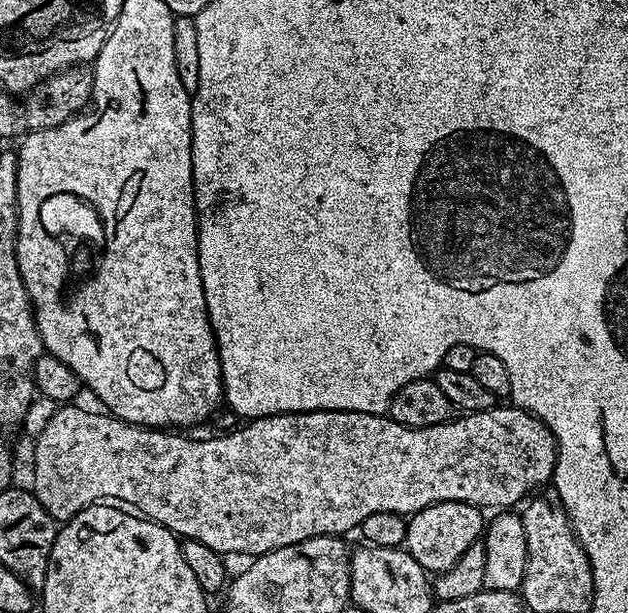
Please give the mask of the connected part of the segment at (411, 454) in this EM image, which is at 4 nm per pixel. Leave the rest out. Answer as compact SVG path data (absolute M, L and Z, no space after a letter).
M61 406L54 411L52 418L43 426L43 430L35 437L37 444L33 448L33 485L31 491L37 501L52 514L58 522L70 520L76 512L88 508L90 504L101 501L120 502L130 509L136 510L147 520L153 520L168 528L174 536L185 540L203 542L203 546L211 546L211 550L222 554L238 552L244 558L261 556L271 550L279 550L283 546L291 546L295 542L303 542L316 536L344 537L345 532L360 529L361 523L369 515L376 512L394 512L405 518L410 514L423 510L439 502L468 502L482 510L509 510L520 505L530 495L536 484L548 485L553 478L553 467L557 461L557 443L547 427L538 416L532 416L522 408L494 406L487 412L470 412L461 414L447 424L436 424L426 428L408 428L399 422L390 420L388 415L376 416L366 412L280 412L277 416L258 416L242 423L240 427L224 436L206 435L206 440L192 440L189 434L178 434L173 430L146 428L139 424L129 424L119 420L112 414L88 412L77 406Z

